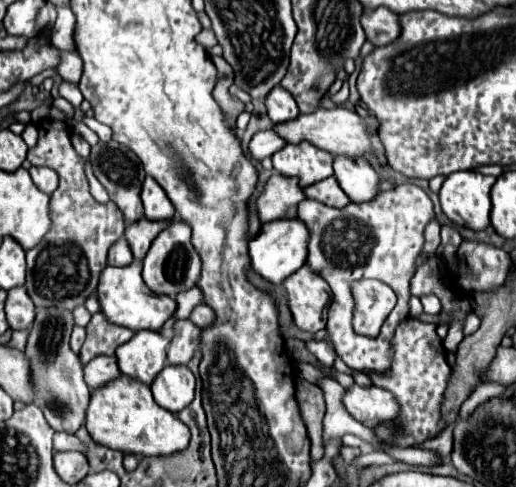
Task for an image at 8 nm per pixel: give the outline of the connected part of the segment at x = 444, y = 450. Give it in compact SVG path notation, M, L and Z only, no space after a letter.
M455 421L452 425L446 427L437 437L422 443L420 447L426 450L435 451L442 456L449 455L452 452L453 439L451 436L456 422L457 421Z

